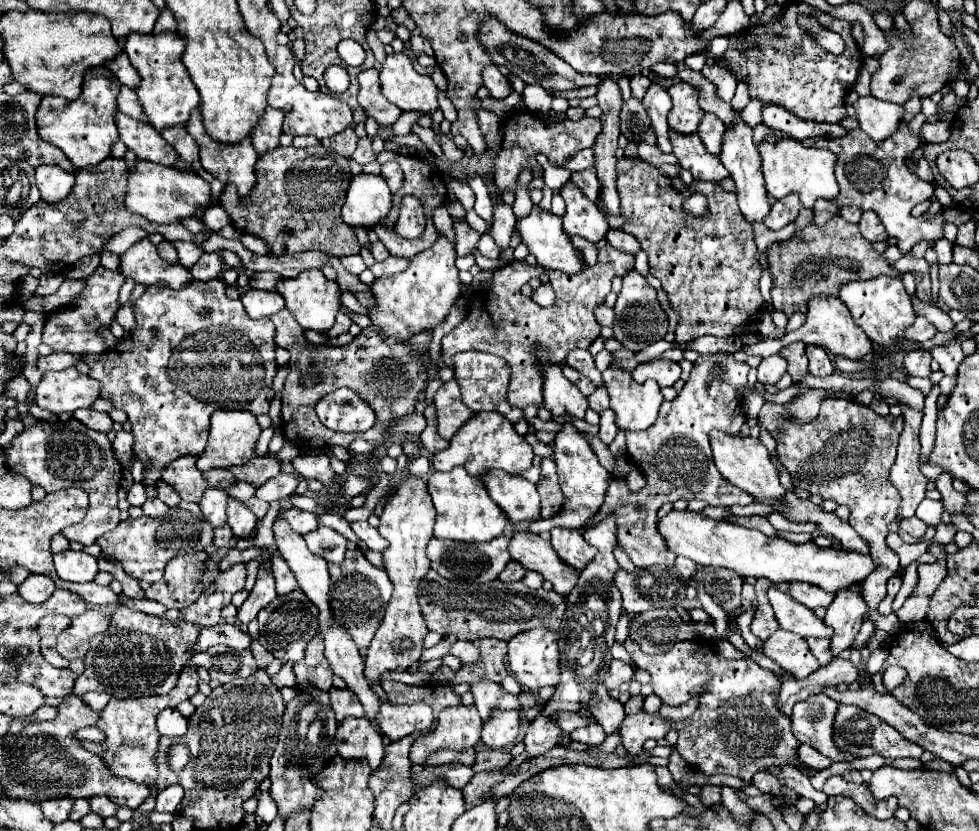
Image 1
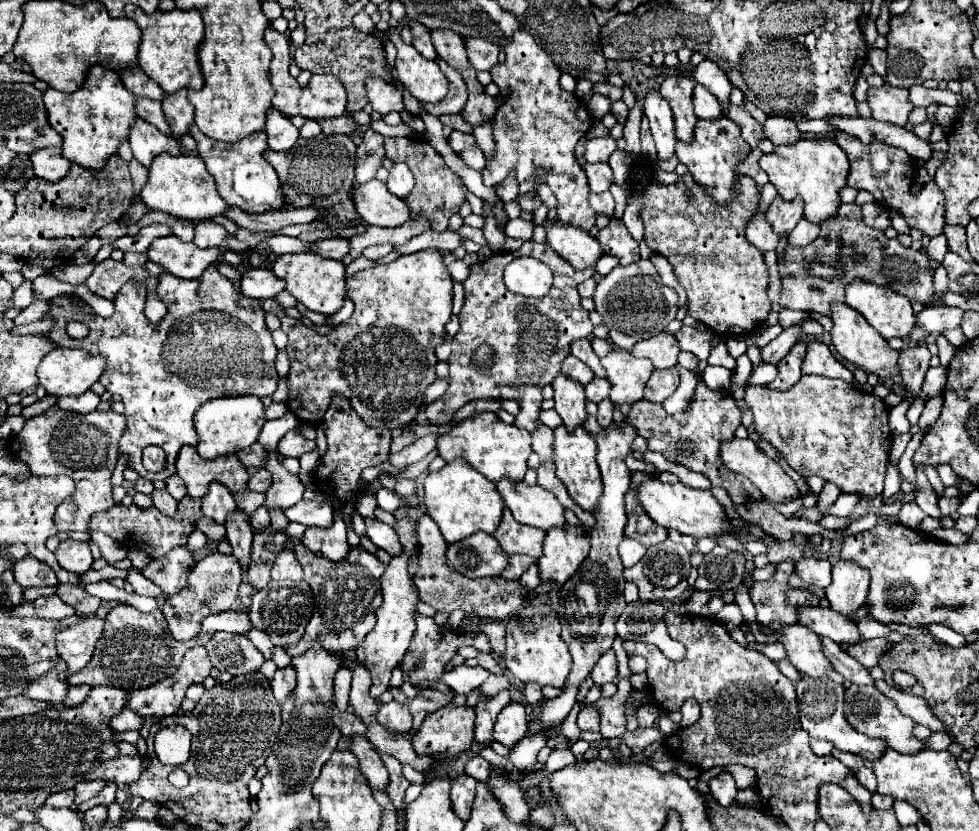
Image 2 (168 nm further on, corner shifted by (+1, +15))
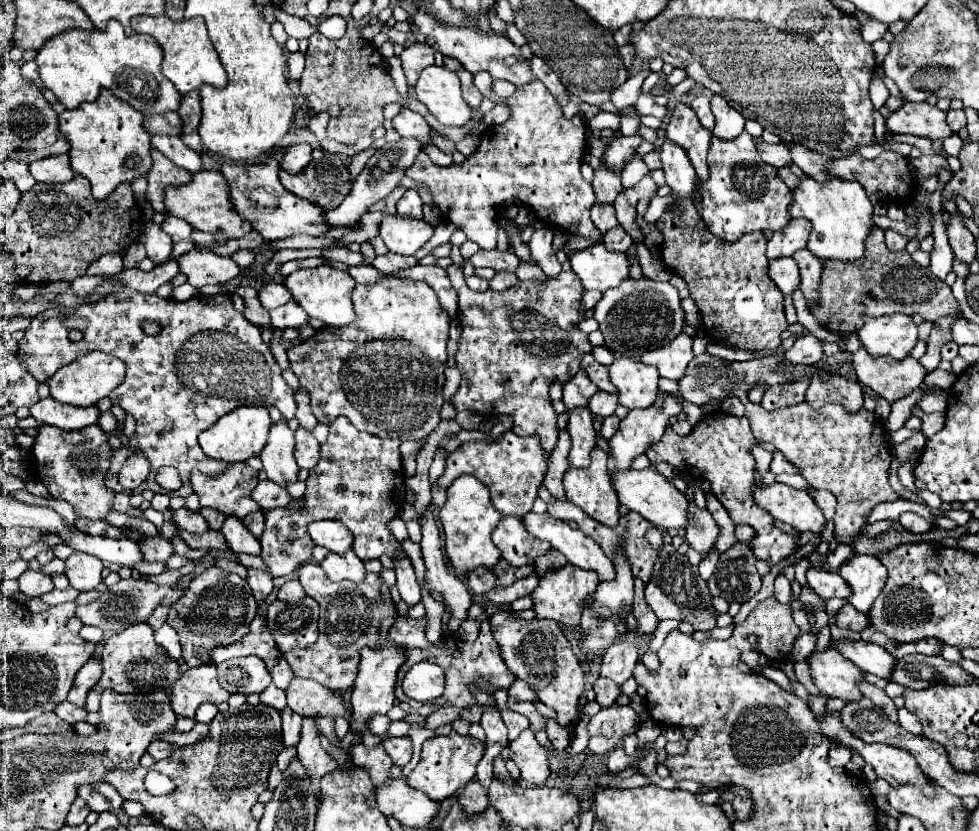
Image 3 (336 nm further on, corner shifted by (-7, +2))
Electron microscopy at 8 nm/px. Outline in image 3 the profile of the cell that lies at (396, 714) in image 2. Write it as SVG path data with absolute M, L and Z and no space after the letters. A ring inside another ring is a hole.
M405 736L405 738L389 738L389 740L383 740L381 744L385 748L385 752L391 756L393 764L403 768L409 760L411 760L411 752L413 752L413 744L411 744L411 738Z

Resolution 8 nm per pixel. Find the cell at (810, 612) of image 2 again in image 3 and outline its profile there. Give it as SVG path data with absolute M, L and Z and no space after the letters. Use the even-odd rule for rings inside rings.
M833 640L833 646L847 660L855 662L863 672L869 672L869 674L875 674L879 678L889 680L893 670L895 670L897 660L885 648L881 648L877 644L869 644L869 642L863 642L863 640L857 640L857 642L851 642L851 640L835 642Z

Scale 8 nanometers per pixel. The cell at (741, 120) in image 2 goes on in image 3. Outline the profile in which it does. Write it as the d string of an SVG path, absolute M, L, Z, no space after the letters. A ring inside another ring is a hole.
M755 138L755 142L759 142L759 154L763 158L763 162L775 166L775 168L789 168L791 162L791 150L787 144L779 142L779 144L767 144L763 142L763 138Z

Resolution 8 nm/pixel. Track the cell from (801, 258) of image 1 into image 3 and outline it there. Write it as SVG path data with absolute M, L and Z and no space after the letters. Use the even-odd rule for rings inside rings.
M875 228L875 234L867 238L867 258L859 262L827 262L823 268L821 280L821 302L819 308L813 310L815 318L823 328L851 334L859 330L861 316L885 316L885 314L919 314L923 320L935 322L941 316L951 312L959 312L959 304L955 302L951 288L935 278L929 268L921 268L913 262L907 250L889 252L883 242L883 230Z

